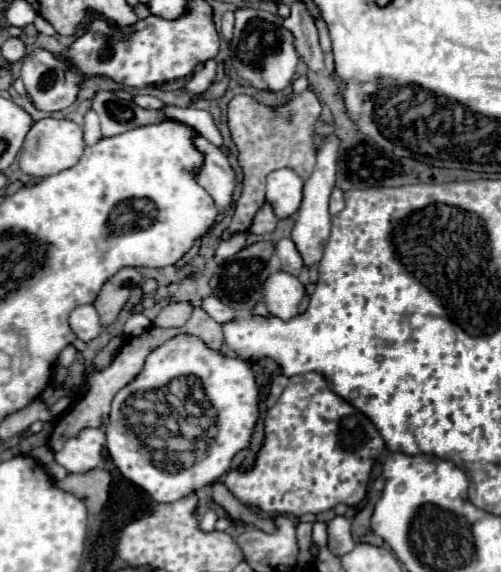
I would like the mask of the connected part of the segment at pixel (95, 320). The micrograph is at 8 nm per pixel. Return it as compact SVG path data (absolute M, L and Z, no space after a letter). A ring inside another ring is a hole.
M94 305L76 307L70 315L70 327L76 333L76 337L86 343L96 339L102 333L100 317L98 317L98 311L94 309Z

